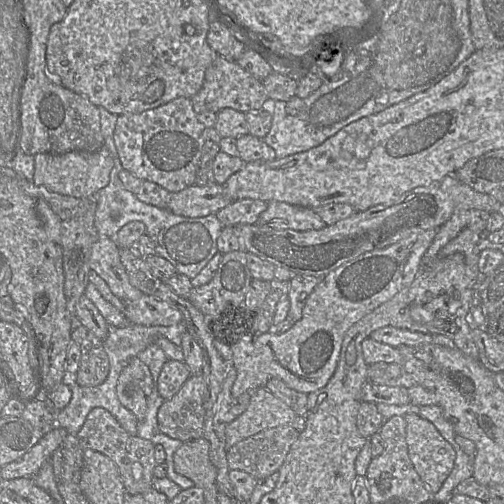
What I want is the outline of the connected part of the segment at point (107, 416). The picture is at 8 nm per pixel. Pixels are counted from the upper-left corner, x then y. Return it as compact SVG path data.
M99 407L92 409L76 435L84 450L100 452L115 463L127 494L143 494L152 487L152 481L155 479L153 470L157 465L154 458L155 445L137 435L128 434L106 409Z

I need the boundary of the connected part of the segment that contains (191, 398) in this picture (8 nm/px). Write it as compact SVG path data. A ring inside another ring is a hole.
M201 373L192 374L180 390L160 406L157 414L160 431L181 442L203 437L204 394L205 379Z

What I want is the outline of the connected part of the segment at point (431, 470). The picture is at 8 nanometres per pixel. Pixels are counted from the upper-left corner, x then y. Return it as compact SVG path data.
M415 413L404 418L410 460L429 491L436 494L454 467L456 451L429 420Z

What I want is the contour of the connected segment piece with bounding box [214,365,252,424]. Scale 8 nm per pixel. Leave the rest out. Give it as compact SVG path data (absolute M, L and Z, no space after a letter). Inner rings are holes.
M228 365L221 390L215 403L214 418L219 422L229 424L241 415L249 405L252 392L245 392L239 397L232 395L232 386L236 379L236 369Z

